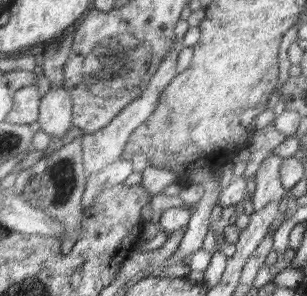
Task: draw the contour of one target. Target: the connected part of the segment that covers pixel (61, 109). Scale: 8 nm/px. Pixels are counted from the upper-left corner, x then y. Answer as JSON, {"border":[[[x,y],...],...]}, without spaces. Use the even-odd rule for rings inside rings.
{"border":[[[65,86],[51,87],[39,105],[38,123],[51,137],[61,138],[73,125],[72,96]]]}

